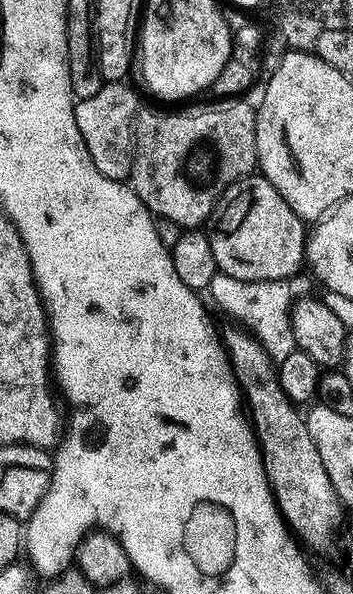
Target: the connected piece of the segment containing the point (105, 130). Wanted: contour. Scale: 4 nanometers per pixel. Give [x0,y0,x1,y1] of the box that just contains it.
[76,83,141,182]

